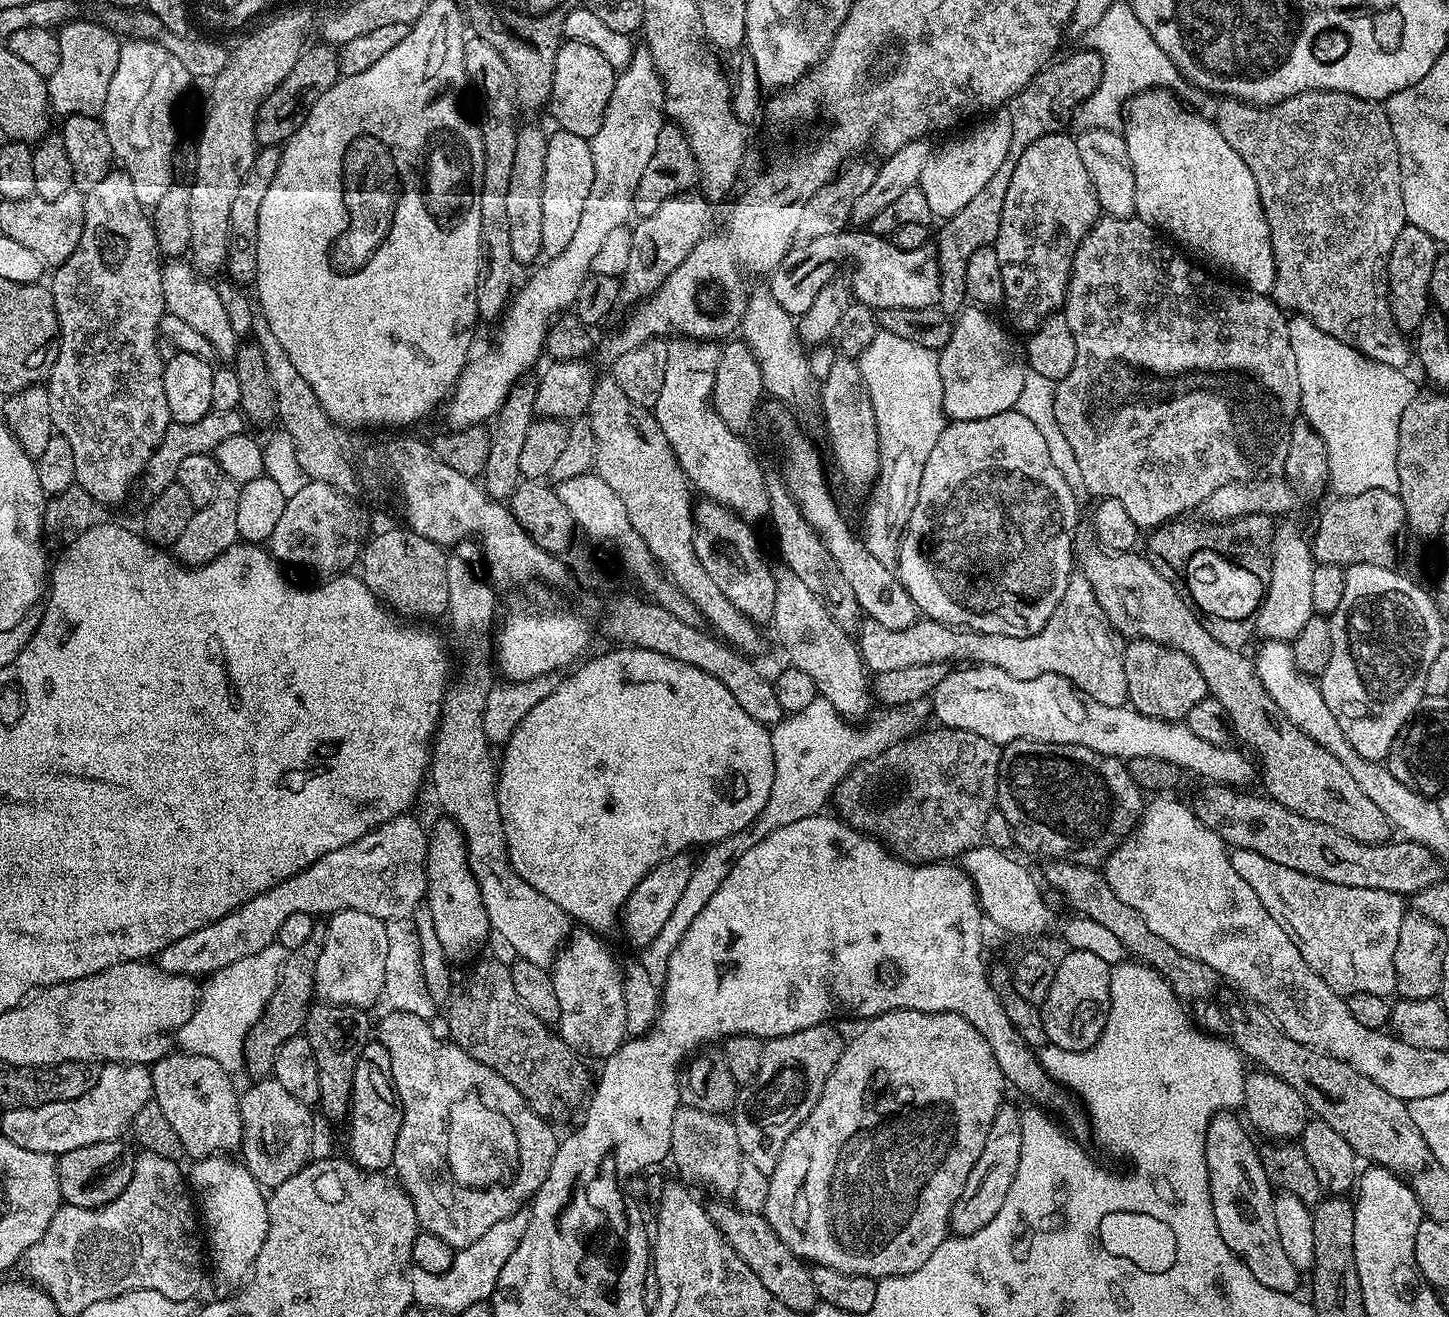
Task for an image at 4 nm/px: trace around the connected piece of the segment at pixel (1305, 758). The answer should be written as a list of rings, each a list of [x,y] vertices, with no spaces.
[[[1103,547],[1088,548],[1084,553],[1079,553],[1079,571],[1088,579],[1102,610],[1108,615],[1108,620],[1117,633],[1128,638],[1139,638],[1141,640],[1153,640],[1159,644],[1167,644],[1170,648],[1177,648],[1182,654],[1186,654],[1198,666],[1202,678],[1206,678],[1206,686],[1211,699],[1222,702],[1226,706],[1226,714],[1232,723],[1232,730],[1237,741],[1244,740],[1243,747],[1249,753],[1256,752],[1255,759],[1258,761],[1258,780],[1264,783],[1263,791],[1271,799],[1276,800],[1282,806],[1286,806],[1294,814],[1302,814],[1302,818],[1310,818],[1314,822],[1322,822],[1326,826],[1333,828],[1335,832],[1346,834],[1363,844],[1386,844],[1393,839],[1394,829],[1392,824],[1374,806],[1374,801],[1358,787],[1358,782],[1350,778],[1350,770],[1346,770],[1343,760],[1334,758],[1330,750],[1318,746],[1308,737],[1307,732],[1298,730],[1280,715],[1280,707],[1270,698],[1270,694],[1262,686],[1262,682],[1257,678],[1254,671],[1254,664],[1243,655],[1243,651],[1222,646],[1222,642],[1214,642],[1206,630],[1202,630],[1202,622],[1194,618],[1194,614],[1182,602],[1176,587],[1148,560],[1147,555],[1139,551],[1111,553]]]

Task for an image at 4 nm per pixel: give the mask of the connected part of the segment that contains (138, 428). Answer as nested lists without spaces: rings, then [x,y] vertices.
[[[123,170],[108,172],[106,178],[102,178],[102,182],[98,182],[98,186],[87,189],[84,205],[86,206],[86,218],[82,226],[82,238],[78,242],[74,254],[70,254],[70,258],[66,258],[66,262],[59,264],[53,271],[56,273],[53,274],[52,280],[50,279],[60,334],[56,349],[56,361],[52,367],[52,372],[48,375],[46,387],[50,394],[50,414],[52,415],[53,429],[59,436],[66,438],[66,442],[70,442],[70,450],[74,453],[76,484],[82,490],[86,490],[86,494],[90,494],[90,498],[95,500],[97,505],[104,506],[104,504],[116,504],[119,500],[127,498],[132,483],[135,480],[137,483],[143,477],[144,467],[148,465],[154,450],[162,442],[168,425],[173,423],[170,406],[166,406],[166,394],[164,393],[164,360],[159,357],[158,346],[156,345],[160,331],[160,319],[164,317],[166,311],[164,295],[162,294],[164,269],[160,248],[156,245],[152,221],[145,205],[138,202],[138,194],[134,194],[134,182],[130,182],[128,172]]]

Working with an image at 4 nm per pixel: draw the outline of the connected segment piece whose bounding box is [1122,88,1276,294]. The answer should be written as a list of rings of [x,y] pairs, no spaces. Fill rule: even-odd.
[[[1148,88],[1145,92],[1139,92],[1138,95],[1128,101],[1126,119],[1122,124],[1122,135],[1126,142],[1126,150],[1130,154],[1130,166],[1134,166],[1135,219],[1146,222],[1151,228],[1155,228],[1157,232],[1171,238],[1189,257],[1195,258],[1201,265],[1207,266],[1209,269],[1217,268],[1217,270],[1212,269],[1217,273],[1225,272],[1225,274],[1220,274],[1231,278],[1237,285],[1248,288],[1252,292],[1271,293],[1276,281],[1276,267],[1274,266],[1274,250],[1272,249],[1272,239],[1270,238],[1270,226],[1264,213],[1262,198],[1258,194],[1258,182],[1254,182],[1254,174],[1250,174],[1250,166],[1246,166],[1246,162],[1242,162],[1238,150],[1234,150],[1234,146],[1230,146],[1230,142],[1226,142],[1226,138],[1222,136],[1222,130],[1218,130],[1216,123],[1209,117],[1200,116],[1193,112],[1175,92],[1166,88]]]

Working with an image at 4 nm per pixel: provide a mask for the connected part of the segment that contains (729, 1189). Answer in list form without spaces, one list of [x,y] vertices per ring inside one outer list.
[[[681,1106],[674,1114],[670,1160],[680,1167],[685,1181],[693,1180],[709,1188],[716,1195],[713,1197],[731,1198],[738,1187],[738,1174],[744,1165],[738,1146],[738,1130],[727,1115]]]

